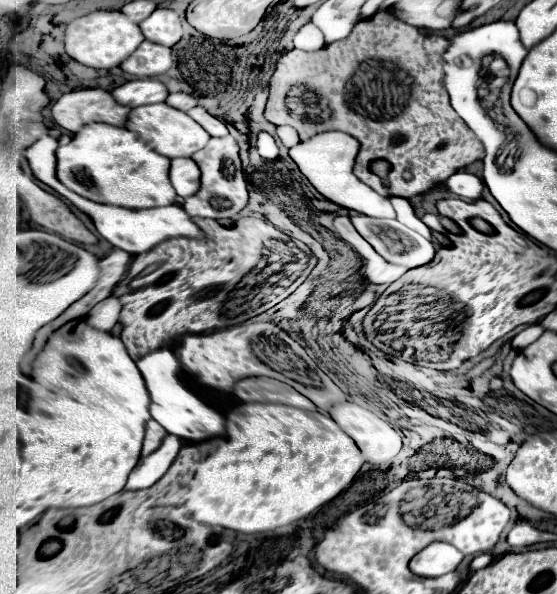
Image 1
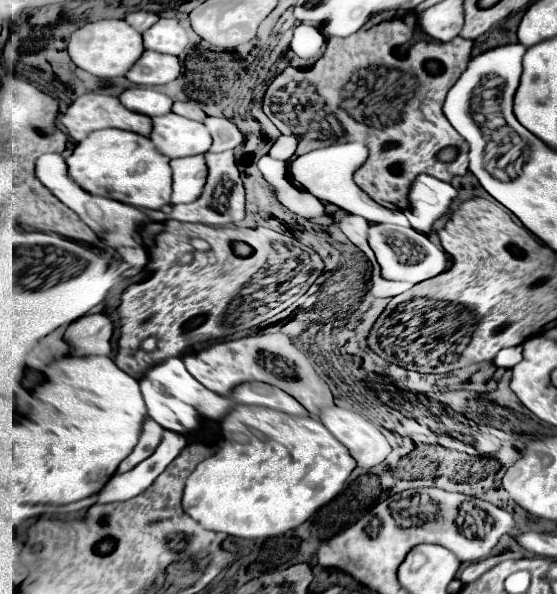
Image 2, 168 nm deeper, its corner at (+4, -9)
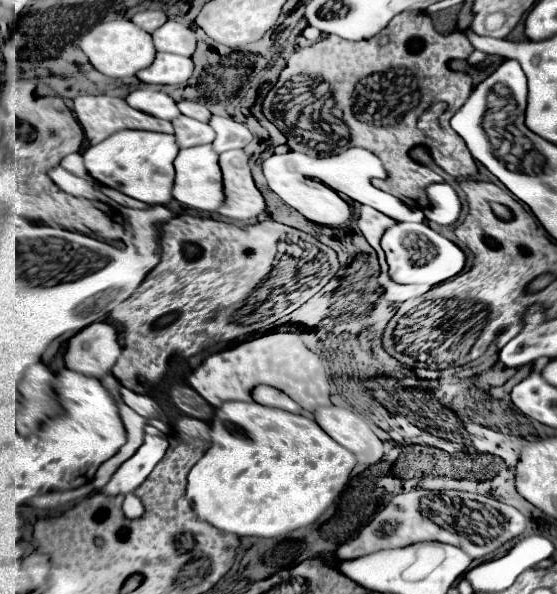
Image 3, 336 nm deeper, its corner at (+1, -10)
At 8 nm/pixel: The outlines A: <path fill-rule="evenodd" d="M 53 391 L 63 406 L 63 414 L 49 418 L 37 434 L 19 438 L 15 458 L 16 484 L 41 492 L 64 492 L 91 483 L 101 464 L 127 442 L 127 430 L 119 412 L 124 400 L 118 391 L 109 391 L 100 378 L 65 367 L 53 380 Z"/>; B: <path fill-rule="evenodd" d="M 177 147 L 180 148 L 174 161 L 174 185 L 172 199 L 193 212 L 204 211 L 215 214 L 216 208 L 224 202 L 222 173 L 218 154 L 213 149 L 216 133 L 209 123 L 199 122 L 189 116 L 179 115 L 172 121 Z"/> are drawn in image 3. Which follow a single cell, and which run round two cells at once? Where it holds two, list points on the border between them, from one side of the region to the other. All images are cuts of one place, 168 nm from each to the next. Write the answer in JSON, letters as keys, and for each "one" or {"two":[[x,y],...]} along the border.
{"A":"one","B":{"two":[[211,144],[205,143],[180,149]]}}

